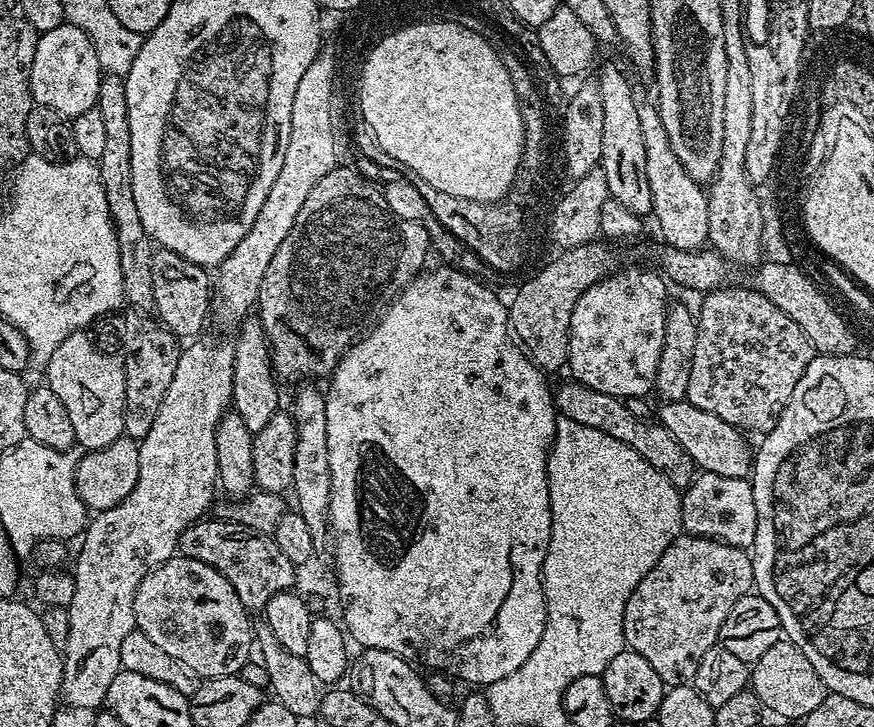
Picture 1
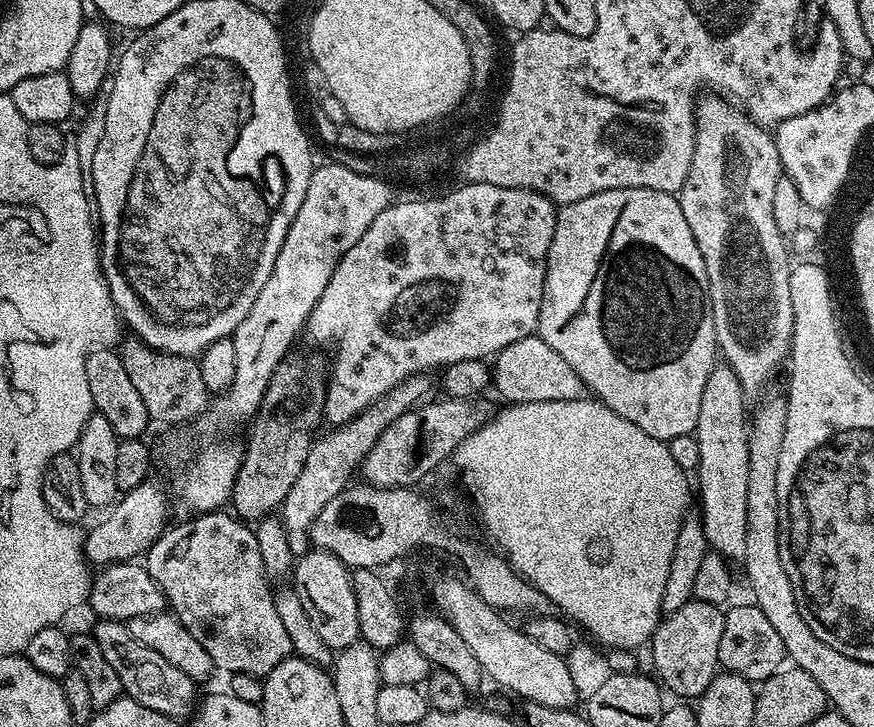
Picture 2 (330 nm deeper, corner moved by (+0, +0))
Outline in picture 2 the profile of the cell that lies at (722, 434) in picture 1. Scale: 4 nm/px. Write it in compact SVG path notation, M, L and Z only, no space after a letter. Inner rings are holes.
M538 334L518 338L518 342L510 342L501 352L497 352L490 364L490 384L498 395L509 405L529 404L530 402L570 402L571 400L583 400L586 396L586 389L582 378L574 374L570 362L558 354Z

